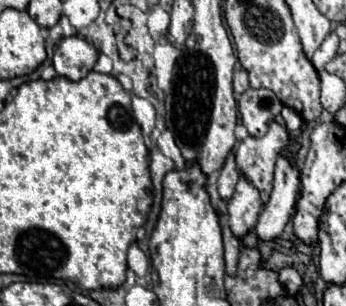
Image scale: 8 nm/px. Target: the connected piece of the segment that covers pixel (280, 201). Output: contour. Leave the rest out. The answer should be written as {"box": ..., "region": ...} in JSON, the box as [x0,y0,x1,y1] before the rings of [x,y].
{"box":[254,157,300,241],"region":[[[280,157],[274,173],[274,189],[270,193],[268,203],[264,205],[258,225],[254,227],[260,241],[272,241],[282,233],[282,229],[294,215],[298,189],[300,189],[298,169],[290,165],[286,157]]]}

